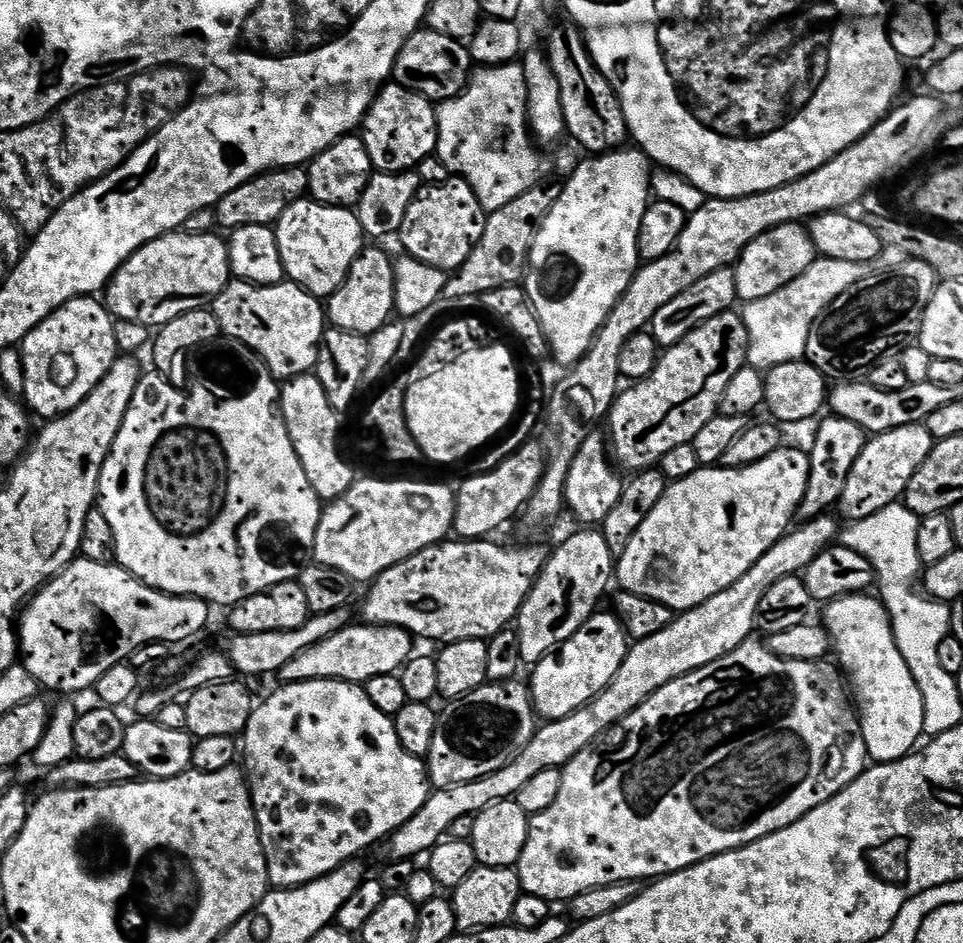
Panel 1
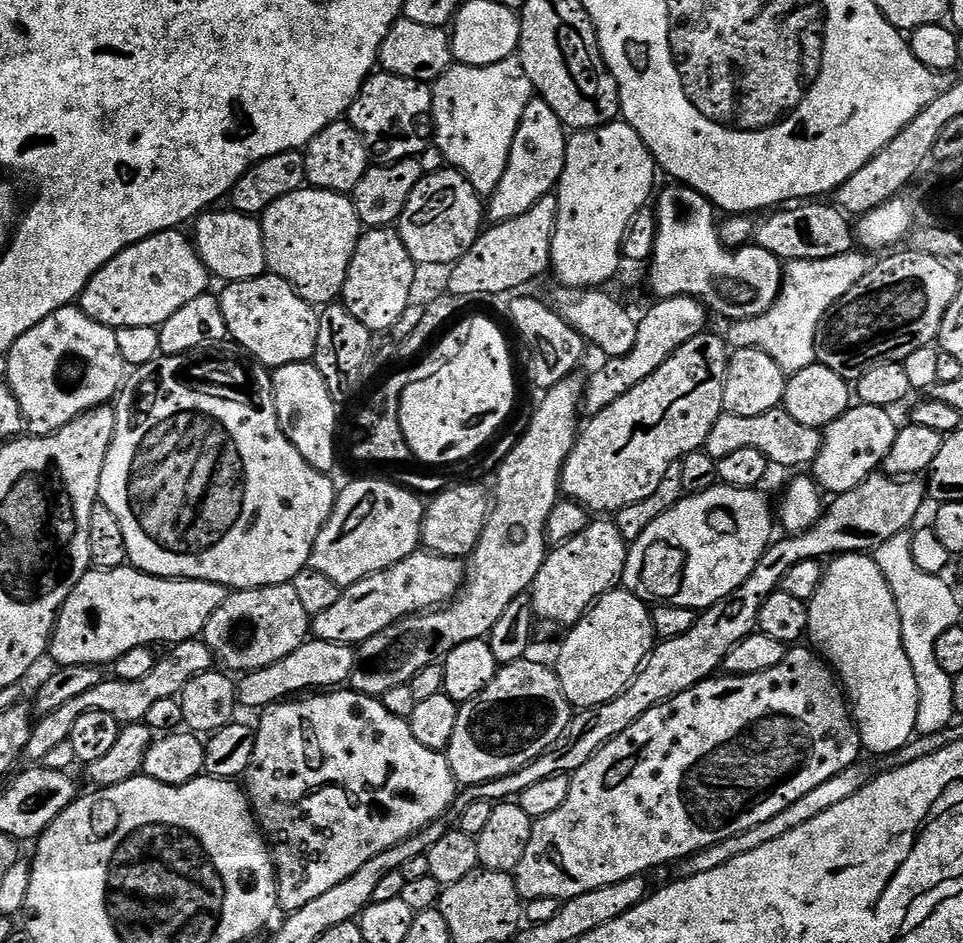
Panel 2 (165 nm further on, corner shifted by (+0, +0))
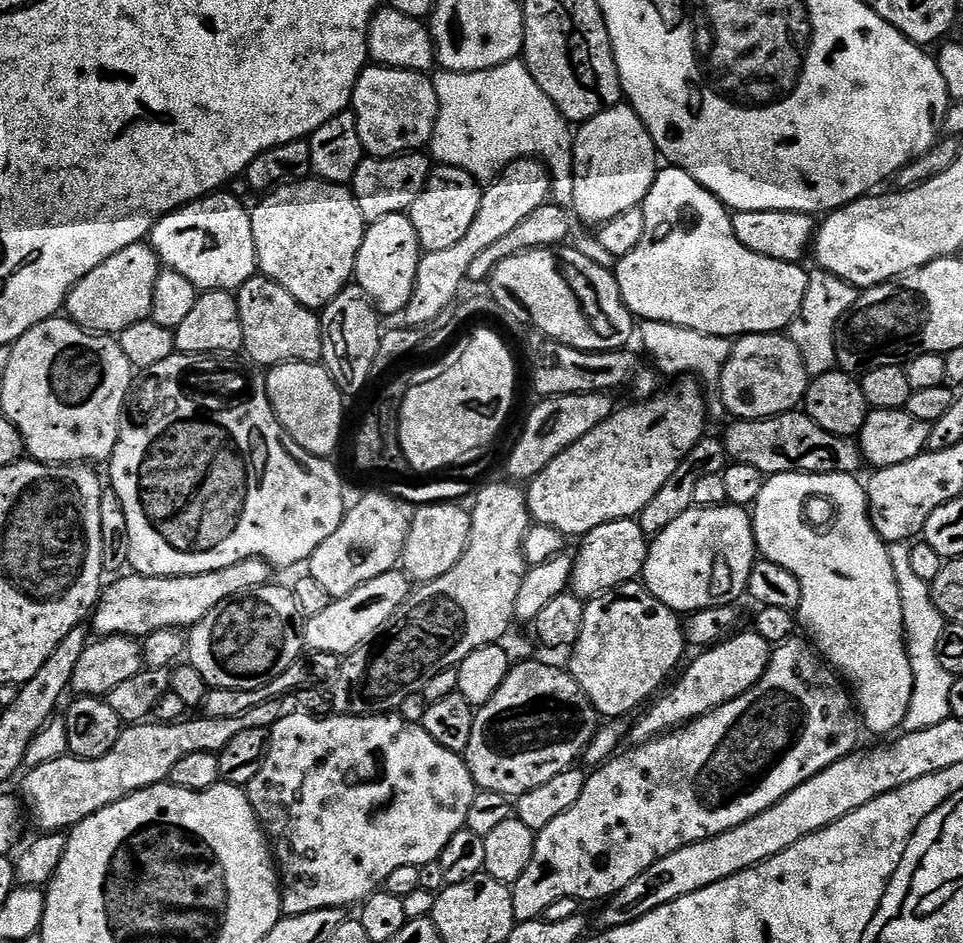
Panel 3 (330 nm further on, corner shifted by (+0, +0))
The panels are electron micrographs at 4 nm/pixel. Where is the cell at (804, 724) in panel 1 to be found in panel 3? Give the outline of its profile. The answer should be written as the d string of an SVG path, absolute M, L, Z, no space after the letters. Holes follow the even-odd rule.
M793 638L785 640L783 644L775 645L772 661L768 663L766 674L746 694L718 706L714 711L707 712L705 716L693 720L691 724L657 736L649 740L647 744L633 747L631 749L633 752L628 752L625 756L613 755L607 762L599 765L595 769L596 773L585 779L582 798L578 798L578 802L574 802L574 806L570 806L570 810L566 810L566 814L558 814L558 818L554 818L554 822L550 822L550 826L536 832L536 845L532 861L516 879L516 883L511 885L514 914L517 921L523 922L543 917L548 908L554 906L554 902L558 902L562 898L573 896L575 900L581 902L600 899L603 901L605 898L611 898L617 892L622 891L627 884L634 882L634 878L638 878L644 873L654 861L660 860L663 856L669 856L671 852L687 844L693 844L699 840L709 840L711 836L717 836L730 831L731 828L742 826L742 822L762 814L768 808L773 808L782 797L790 794L790 790L802 786L802 782L814 778L844 756L853 755L857 751L856 743L860 740L860 732L862 733L862 720L858 715L853 697L850 695L849 689L842 683L841 677L827 663L821 662L819 659L812 660L813 645L807 639L804 640Z

